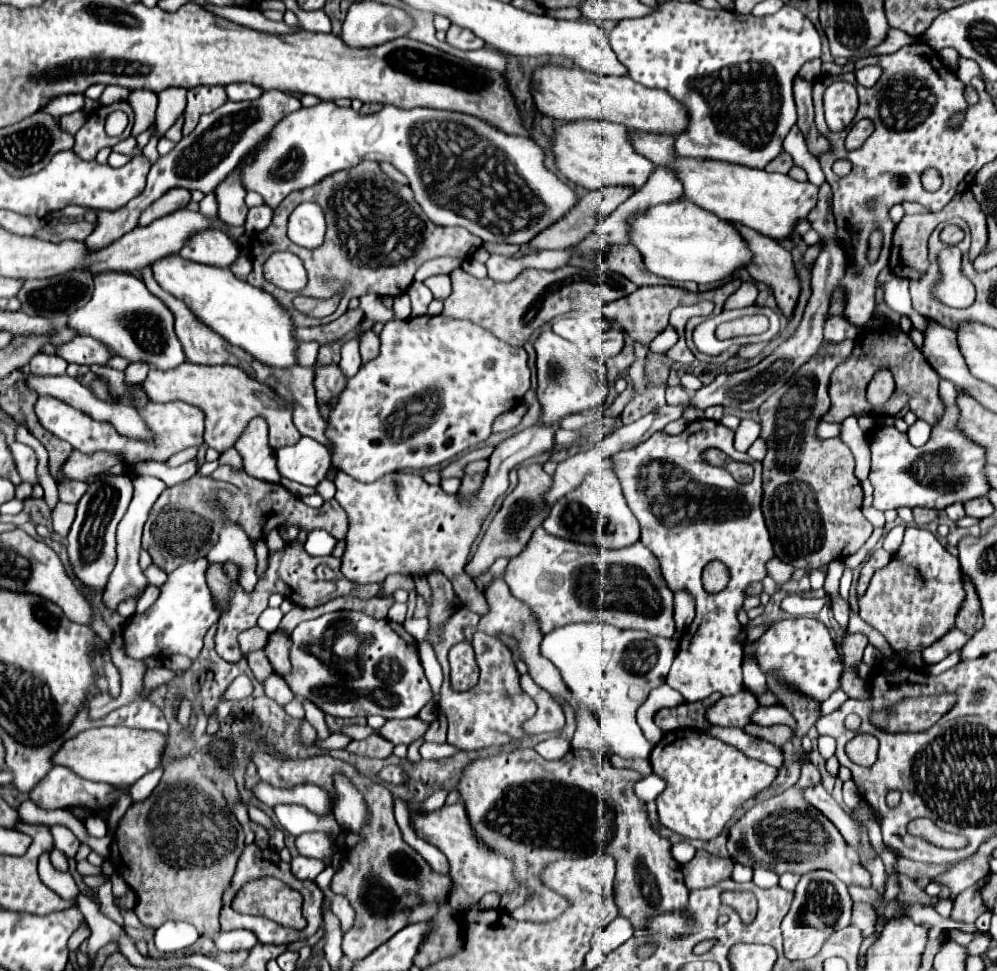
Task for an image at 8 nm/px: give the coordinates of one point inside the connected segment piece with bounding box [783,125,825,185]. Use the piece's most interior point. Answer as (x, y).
(794, 144)

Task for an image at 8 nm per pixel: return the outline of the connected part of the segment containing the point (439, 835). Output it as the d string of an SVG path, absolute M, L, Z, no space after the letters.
M463 803L443 805L441 809L431 811L431 813L423 813L417 807L411 807L411 817L413 817L411 821L413 821L413 829L415 829L417 837L423 837L431 845L435 845L451 863L451 879L455 879L455 885L451 889L449 903L453 909L461 911L461 909L477 903L487 891L503 893L501 909L505 909L505 911L513 911L515 907L525 903L529 889L517 885L517 881L513 879L513 869L511 869L513 865L511 865L511 861L507 861L507 857L485 849L477 841L471 825L469 825L469 817L465 813Z

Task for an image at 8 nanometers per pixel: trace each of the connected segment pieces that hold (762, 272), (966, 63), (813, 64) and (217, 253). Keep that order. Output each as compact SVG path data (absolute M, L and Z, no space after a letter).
M731 221L735 225L735 229L739 229L741 237L749 243L749 249L753 253L753 259L747 263L747 271L749 275L755 279L755 281L763 281L767 283L773 293L775 293L775 299L777 299L777 305L779 309L783 311L783 315L789 319L793 309L795 309L795 303L797 303L797 297L799 297L799 281L797 281L797 275L795 275L795 269L793 269L793 259L791 259L791 253L781 247L779 243L771 241L769 237L763 237L761 233L755 233L753 229L747 229L745 225L739 225L735 221Z
M959 59L959 69L957 69L957 77L963 81L963 83L969 83L973 77L981 77L979 73L979 65L971 59Z
M815 59L815 61L807 61L807 65L803 65L803 69L799 71L801 77L805 77L807 81L815 81L821 73L821 59Z
M203 229L203 233L195 233L191 241L179 251L183 259L191 259L205 265L229 267L237 255L237 245L221 231L221 229Z

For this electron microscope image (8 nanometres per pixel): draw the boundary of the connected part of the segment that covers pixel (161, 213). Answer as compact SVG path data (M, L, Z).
M171 189L141 213L139 225L149 225L155 219L165 217L167 213L175 213L175 209L185 209L189 205L189 201L191 201L191 191L187 191L187 189Z

